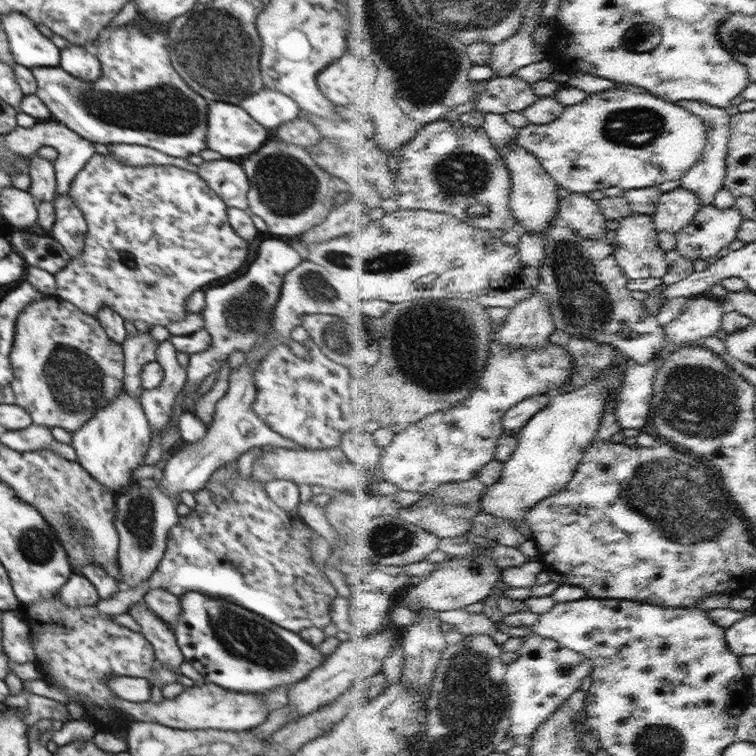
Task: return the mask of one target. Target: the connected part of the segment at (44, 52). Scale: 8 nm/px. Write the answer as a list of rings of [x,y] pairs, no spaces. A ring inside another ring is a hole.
[[[10,12],[2,16],[1,24],[15,63],[30,70],[60,66],[60,48],[38,30],[36,22],[20,12]]]

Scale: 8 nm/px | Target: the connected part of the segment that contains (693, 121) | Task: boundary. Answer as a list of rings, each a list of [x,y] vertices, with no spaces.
[[[618,87],[590,94],[590,98],[586,102],[567,107],[566,112],[562,114],[562,118],[558,118],[558,120],[554,120],[550,124],[534,124],[531,122],[530,126],[526,126],[519,132],[518,138],[516,138],[517,144],[520,144],[522,147],[528,147],[532,153],[536,154],[561,187],[568,188],[577,193],[594,192],[594,190],[601,191],[606,190],[606,188],[612,188],[612,186],[618,186],[626,191],[630,189],[647,189],[651,186],[660,186],[660,184],[664,184],[668,180],[682,181],[704,156],[704,150],[707,149],[709,139],[708,127],[704,118],[688,109],[685,103],[668,102],[668,99],[660,98],[660,95],[650,93],[649,91],[638,93],[621,90]]]

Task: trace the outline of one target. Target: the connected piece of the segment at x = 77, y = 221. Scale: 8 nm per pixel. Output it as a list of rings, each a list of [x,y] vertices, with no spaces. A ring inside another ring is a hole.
[[[69,193],[58,195],[53,202],[56,208],[56,218],[51,228],[52,238],[64,246],[70,258],[76,260],[84,248],[84,232],[87,230],[87,222],[82,211],[70,199]]]

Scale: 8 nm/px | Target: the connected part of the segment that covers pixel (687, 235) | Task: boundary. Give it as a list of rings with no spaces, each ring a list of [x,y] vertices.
[[[714,203],[704,205],[702,210],[698,212],[696,220],[677,234],[677,249],[692,260],[700,260],[701,258],[713,261],[726,253],[728,246],[739,238],[742,226],[746,221],[744,212],[738,206],[734,205],[728,210],[722,210],[722,208],[714,205]]]

